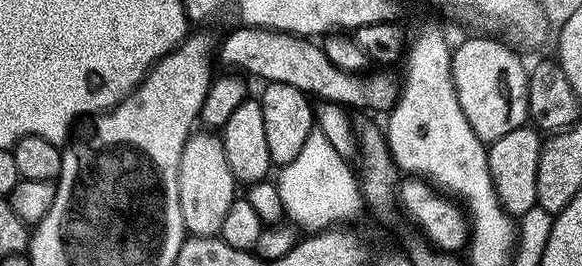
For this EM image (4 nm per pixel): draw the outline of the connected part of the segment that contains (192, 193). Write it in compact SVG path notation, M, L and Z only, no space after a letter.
M206 130L191 133L185 142L184 150L181 151L178 181L181 216L187 231L198 236L217 235L237 193L234 175L224 152L222 139L217 133Z

